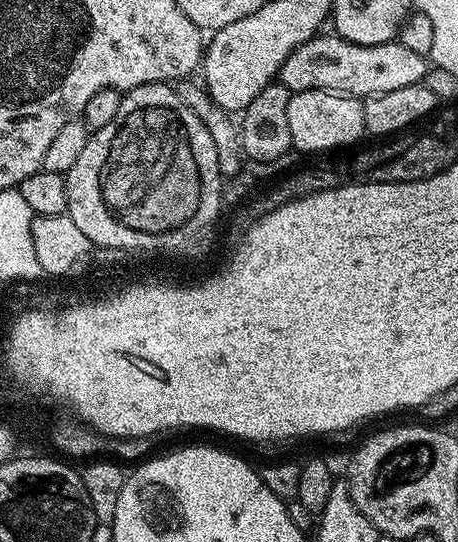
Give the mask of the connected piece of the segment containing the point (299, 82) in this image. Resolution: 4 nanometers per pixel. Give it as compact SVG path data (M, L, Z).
M318 35L287 55L281 65L279 81L286 85L290 94L325 89L327 92L364 99L396 91L399 87L422 84L426 68L426 54L403 47L397 39L378 45L356 45L336 35Z

